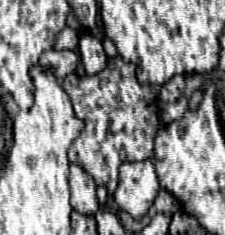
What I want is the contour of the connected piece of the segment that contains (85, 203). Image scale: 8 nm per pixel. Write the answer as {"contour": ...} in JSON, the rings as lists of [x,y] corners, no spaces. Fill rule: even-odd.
{"contour":[[[71,164],[69,172],[69,186],[71,186],[71,206],[79,214],[93,216],[99,210],[99,202],[95,196],[95,182],[93,178],[77,164]]]}

